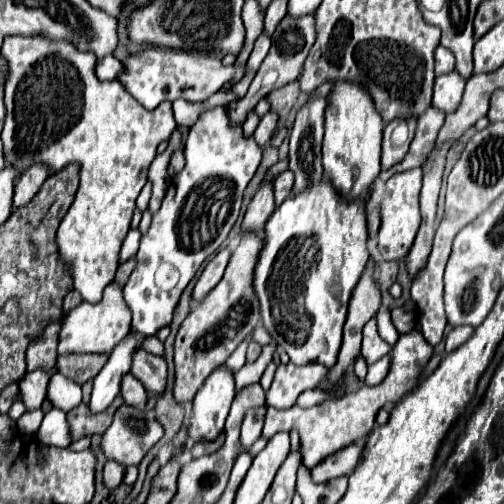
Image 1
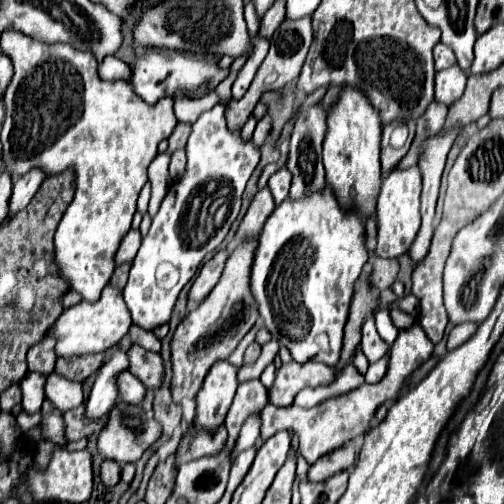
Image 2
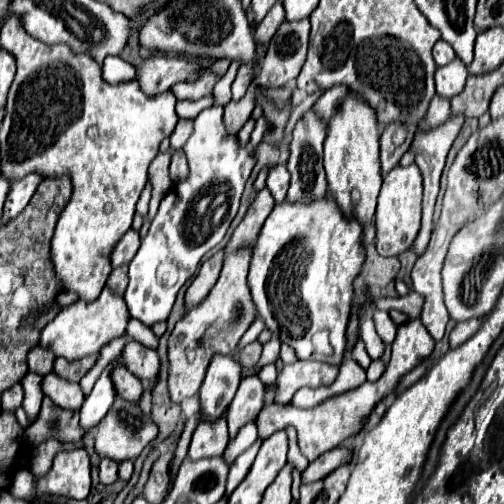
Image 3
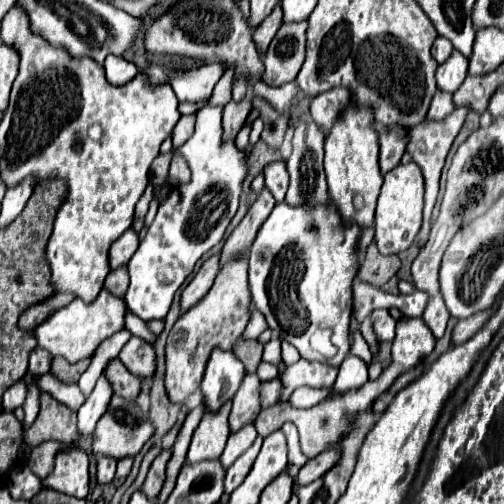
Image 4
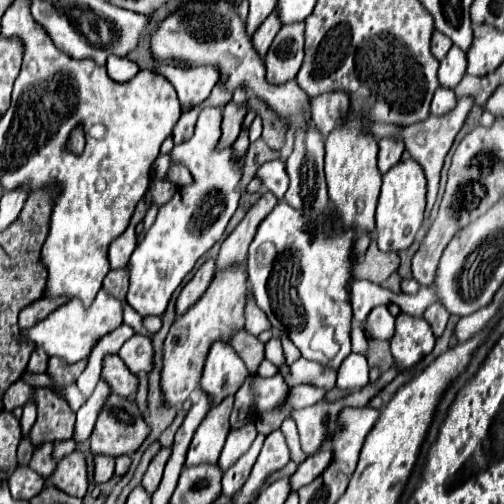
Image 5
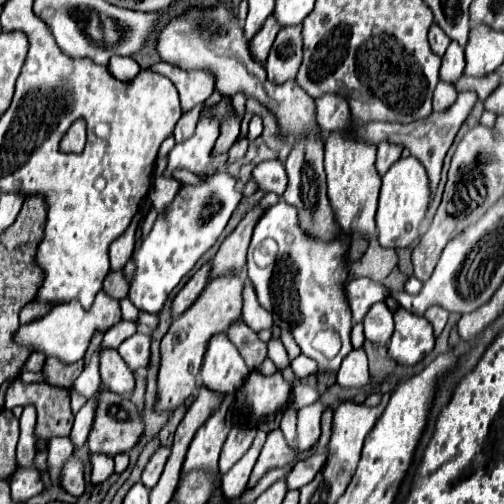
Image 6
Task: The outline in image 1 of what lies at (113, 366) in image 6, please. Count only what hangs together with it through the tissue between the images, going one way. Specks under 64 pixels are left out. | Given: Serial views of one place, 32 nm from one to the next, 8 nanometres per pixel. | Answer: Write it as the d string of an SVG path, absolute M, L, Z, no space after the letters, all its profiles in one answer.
M130 374L124 376L122 380L122 398L128 406L146 406L148 402L148 394L146 394L146 388L136 380L132 378Z

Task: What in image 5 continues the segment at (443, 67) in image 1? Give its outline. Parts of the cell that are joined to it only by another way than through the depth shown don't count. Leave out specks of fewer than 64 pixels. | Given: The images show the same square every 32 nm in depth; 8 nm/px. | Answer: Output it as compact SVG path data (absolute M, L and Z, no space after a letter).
M434 30L434 36L432 36L432 54L438 58L438 60L442 60L444 58L444 54L448 54L448 48L452 46L452 42L444 36L444 34L440 34L438 30Z

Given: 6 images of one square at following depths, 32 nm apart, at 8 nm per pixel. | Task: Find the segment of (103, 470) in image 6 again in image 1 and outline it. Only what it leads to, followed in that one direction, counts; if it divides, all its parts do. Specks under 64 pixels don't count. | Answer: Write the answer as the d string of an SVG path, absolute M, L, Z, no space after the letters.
M106 462L104 466L104 484L108 488L118 488L122 484L122 478L124 478L124 466L122 464L116 464L116 462Z

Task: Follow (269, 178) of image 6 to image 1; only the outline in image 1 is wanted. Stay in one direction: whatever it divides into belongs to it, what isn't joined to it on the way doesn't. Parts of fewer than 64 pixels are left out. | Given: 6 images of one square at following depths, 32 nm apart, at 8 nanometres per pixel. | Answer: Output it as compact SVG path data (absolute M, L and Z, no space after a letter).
M288 170L288 172L282 172L278 174L276 182L274 182L274 196L276 196L276 206L280 206L292 192L292 186L294 186L294 174Z

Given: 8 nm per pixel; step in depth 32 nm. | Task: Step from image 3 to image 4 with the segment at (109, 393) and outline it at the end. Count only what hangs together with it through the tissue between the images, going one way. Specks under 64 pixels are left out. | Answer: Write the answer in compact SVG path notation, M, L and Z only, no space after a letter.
M102 374L98 378L92 394L86 398L86 402L82 404L82 408L78 410L78 430L80 430L80 436L92 434L96 422L106 412L110 400L112 400L112 394L114 394L112 386L108 384L108 378Z

